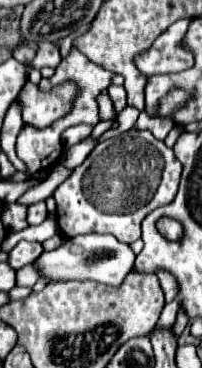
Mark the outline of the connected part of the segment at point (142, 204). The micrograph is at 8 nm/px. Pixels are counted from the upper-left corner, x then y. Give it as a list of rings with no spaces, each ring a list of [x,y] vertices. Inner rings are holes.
[[[129,130],[103,140],[55,190],[57,224],[65,238],[79,234],[113,234],[125,244],[141,238],[141,220],[157,206],[169,204],[179,188],[181,162],[173,150],[157,140],[149,130]],[[159,190],[159,196],[157,196]]]

